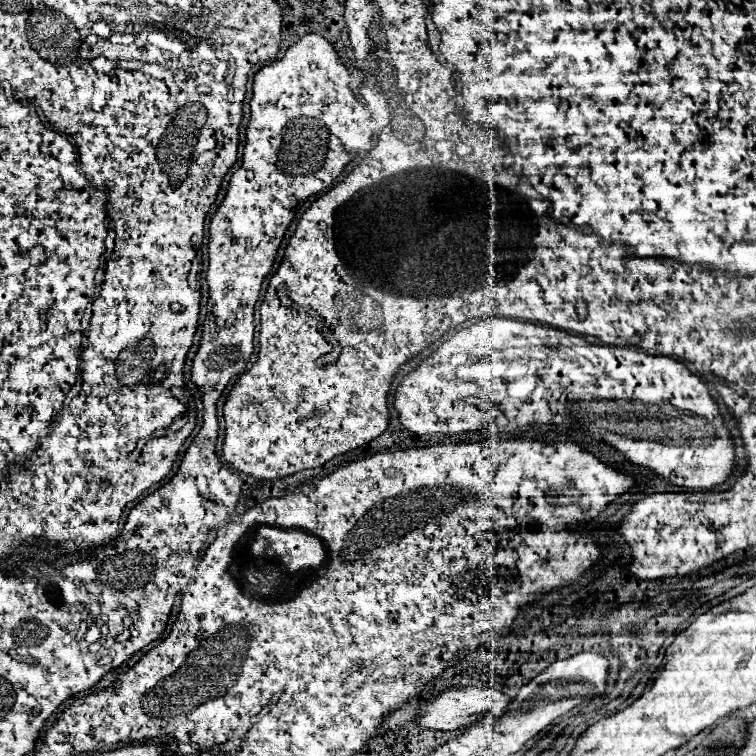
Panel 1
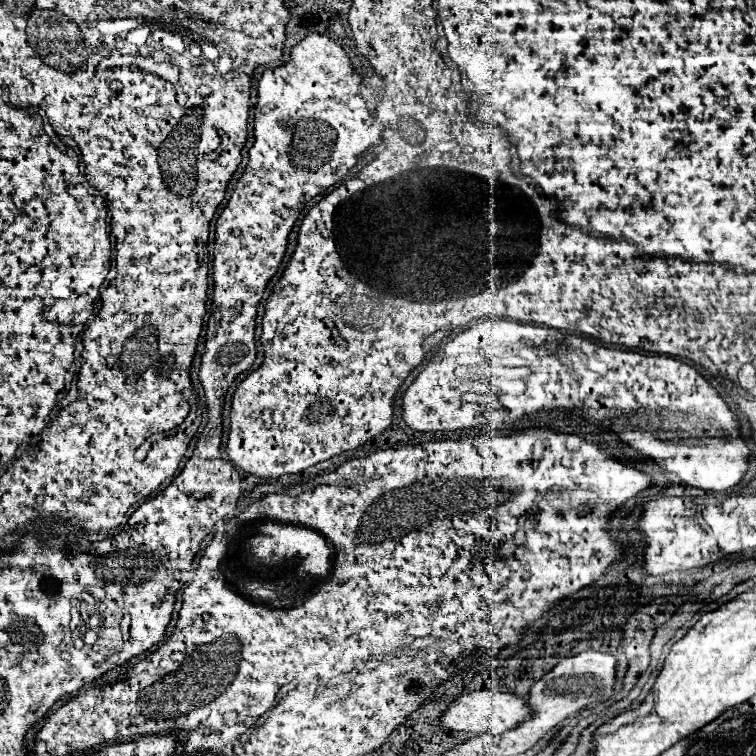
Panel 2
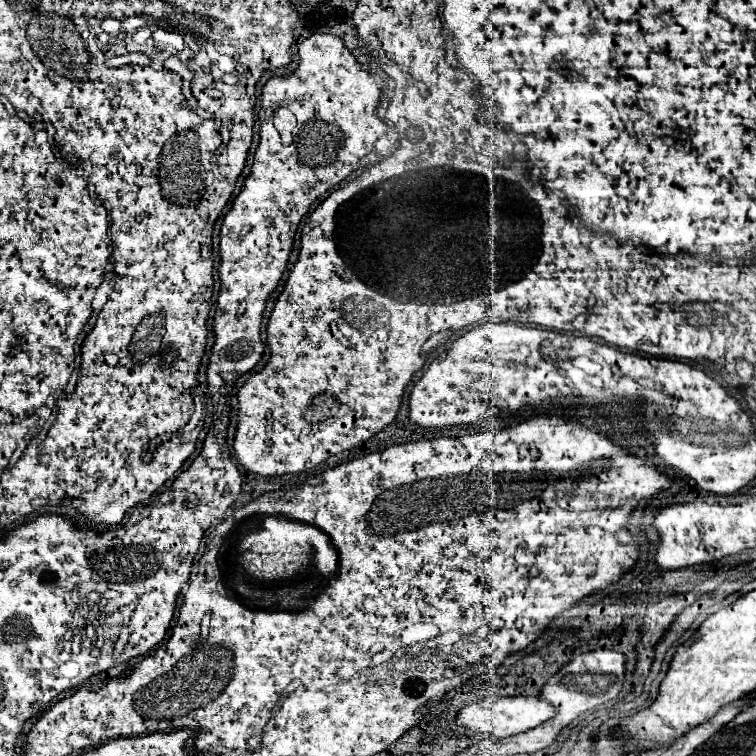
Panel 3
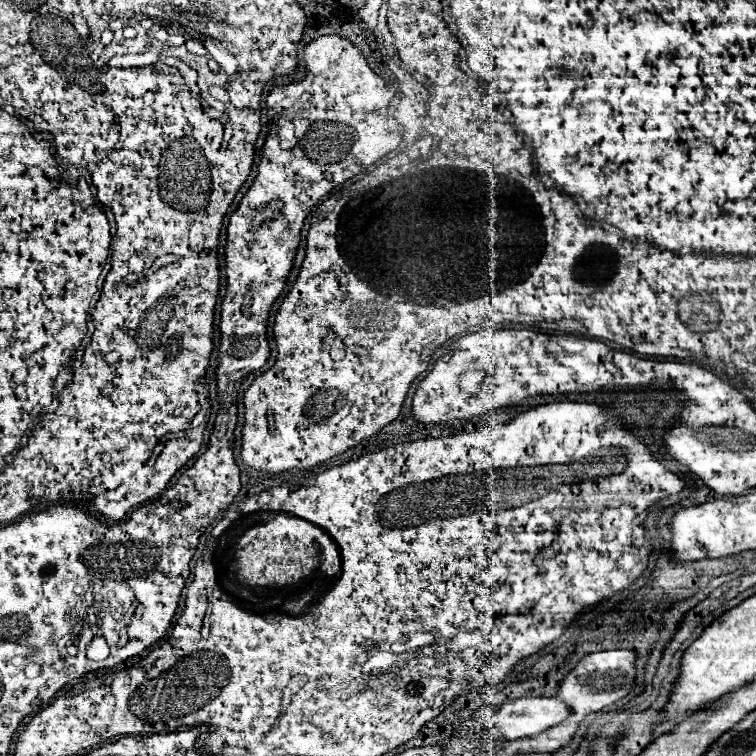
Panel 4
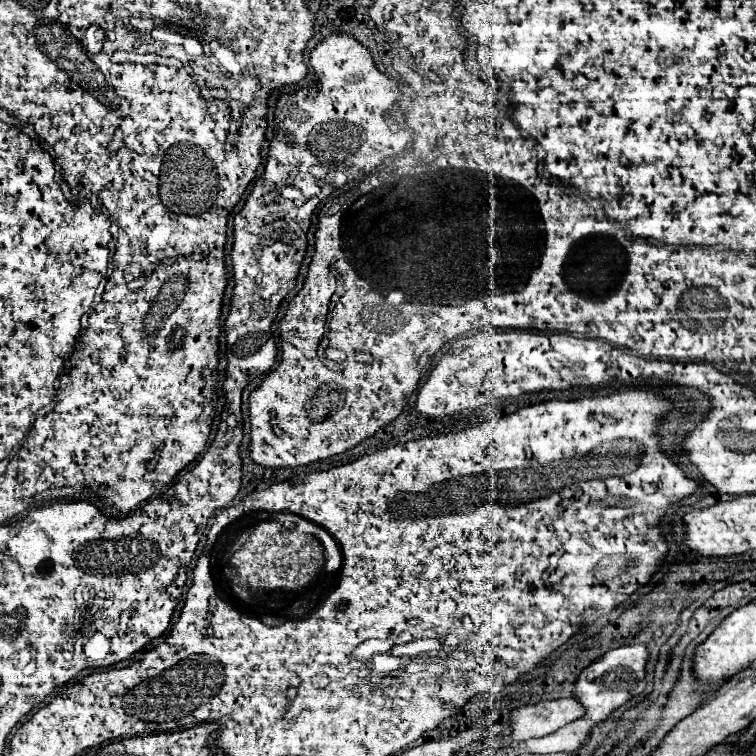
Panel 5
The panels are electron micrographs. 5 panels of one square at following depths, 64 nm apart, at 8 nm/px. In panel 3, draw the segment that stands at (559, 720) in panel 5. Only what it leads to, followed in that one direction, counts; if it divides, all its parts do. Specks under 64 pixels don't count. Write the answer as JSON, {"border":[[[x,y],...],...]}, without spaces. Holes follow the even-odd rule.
{"border":[[[514,696],[514,698],[488,698],[488,700],[482,700],[482,702],[468,704],[466,708],[462,708],[458,712],[456,722],[466,726],[466,728],[478,730],[478,732],[508,738],[508,736],[516,736],[520,732],[528,732],[528,730],[552,720],[552,716],[556,716],[556,708],[552,708],[552,704],[544,702],[542,698]]]}

